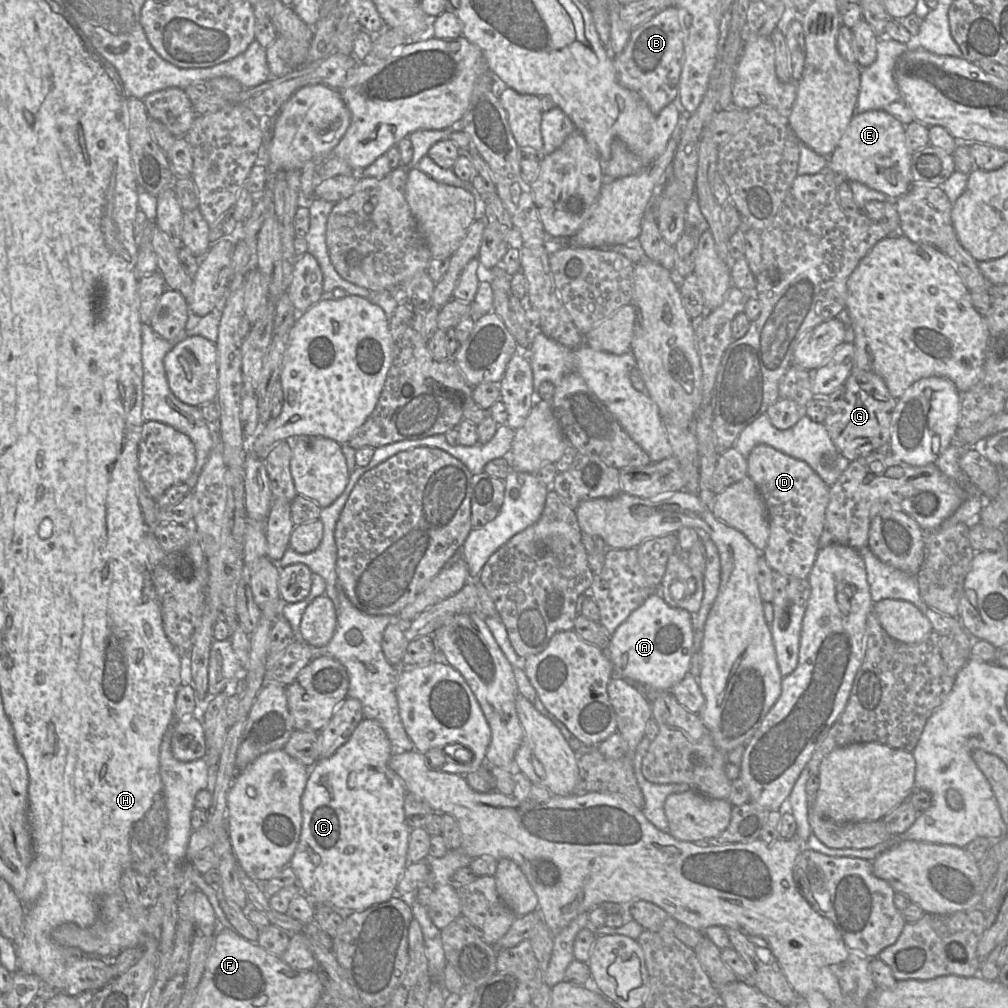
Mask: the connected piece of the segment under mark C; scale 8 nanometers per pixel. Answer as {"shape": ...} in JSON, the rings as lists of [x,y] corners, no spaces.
{"shape":[[[363,719],[349,740],[340,746],[329,758],[318,760],[310,769],[304,792],[301,797],[302,826],[297,848],[290,860],[289,865],[293,869],[298,879],[300,891],[310,900],[319,904],[331,906],[333,910],[344,919],[354,912],[362,912],[371,906],[386,902],[392,898],[396,886],[408,864],[407,851],[410,831],[412,830],[406,823],[404,814],[404,800],[407,789],[403,779],[395,773],[388,765],[395,749],[391,745],[386,732],[380,723],[374,719]]]}

